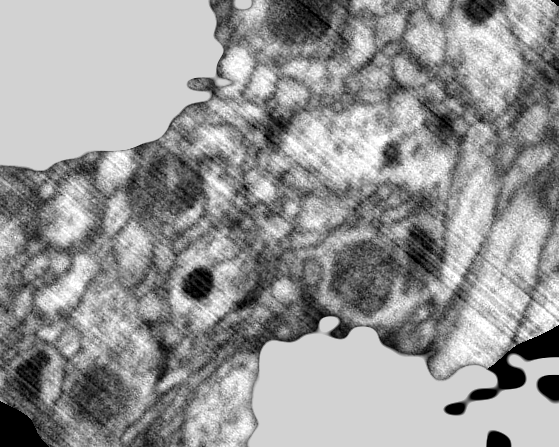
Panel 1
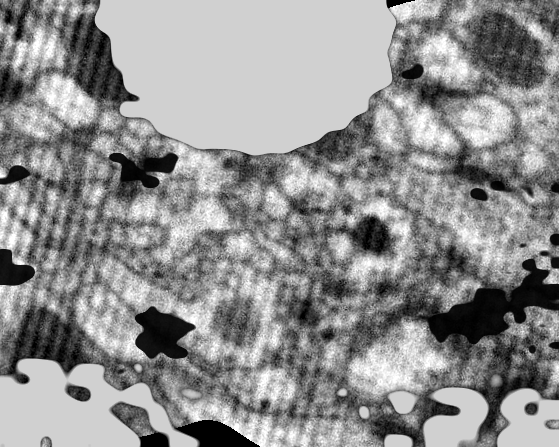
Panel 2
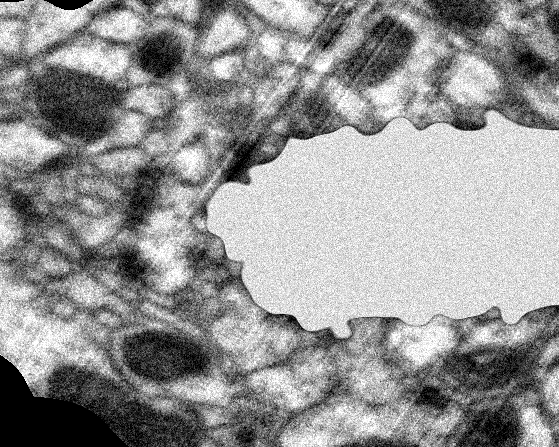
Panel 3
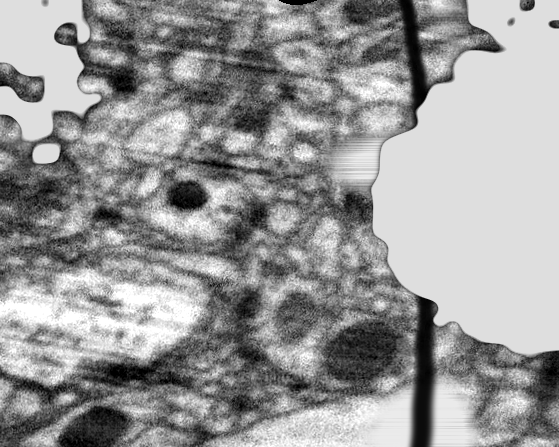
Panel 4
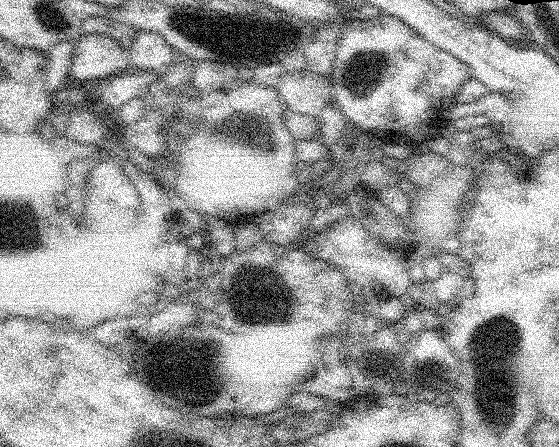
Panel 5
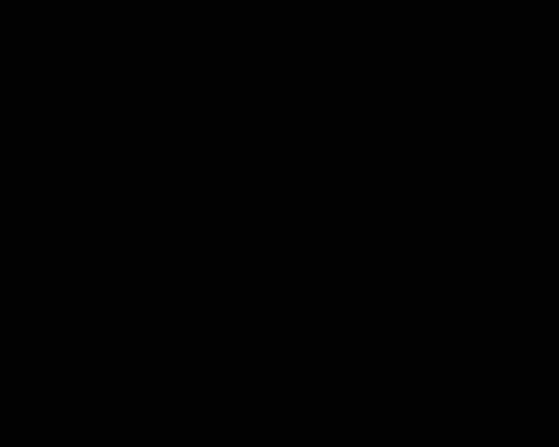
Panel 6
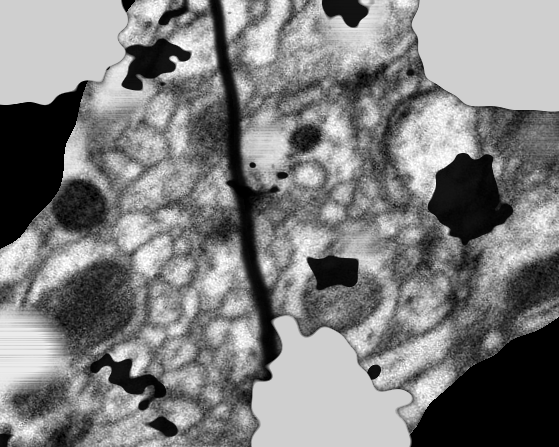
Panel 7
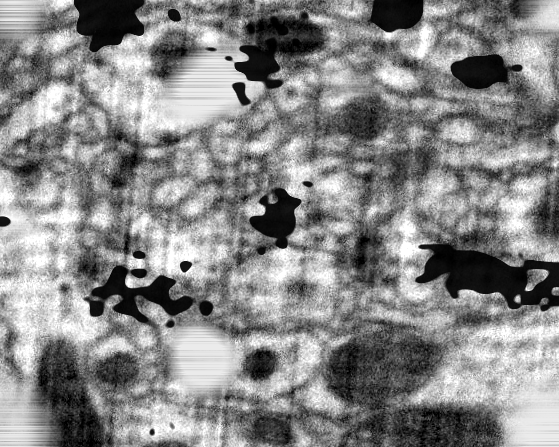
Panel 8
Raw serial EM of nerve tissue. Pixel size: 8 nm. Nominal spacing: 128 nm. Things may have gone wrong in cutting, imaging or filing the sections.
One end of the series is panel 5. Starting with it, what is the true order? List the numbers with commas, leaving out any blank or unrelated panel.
5, 8, 3, 2, 7, 1, 4

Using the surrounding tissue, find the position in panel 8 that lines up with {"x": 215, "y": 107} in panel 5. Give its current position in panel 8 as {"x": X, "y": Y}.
{"x": 343, "y": 107}

